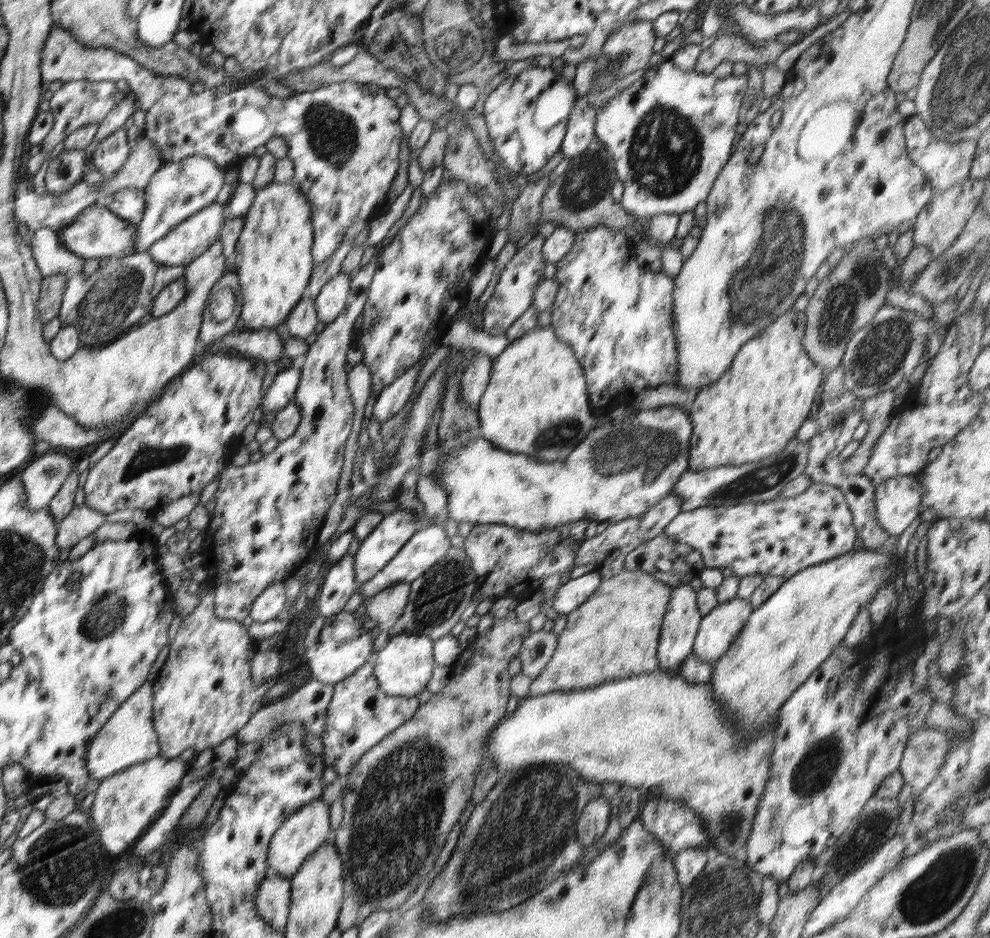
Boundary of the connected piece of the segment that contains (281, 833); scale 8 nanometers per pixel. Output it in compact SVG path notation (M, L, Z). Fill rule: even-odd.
M322 798L309 802L289 816L270 839L266 866L270 874L290 878L320 848L330 834L330 805Z

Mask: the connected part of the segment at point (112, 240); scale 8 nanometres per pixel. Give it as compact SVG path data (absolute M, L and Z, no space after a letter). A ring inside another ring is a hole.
M101 201L87 208L73 224L58 230L57 233L62 246L66 246L73 254L82 258L117 259L133 252L134 234L137 234L137 227L114 214L114 211L108 209Z

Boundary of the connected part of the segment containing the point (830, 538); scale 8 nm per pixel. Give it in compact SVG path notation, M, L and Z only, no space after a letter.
M813 482L807 489L792 498L774 499L770 502L738 503L736 506L707 506L690 509L677 514L663 530L676 542L689 544L701 552L706 567L730 568L739 578L756 574L762 577L778 577L783 581L794 574L846 554L854 546L857 532L853 525L853 514L842 491L825 482Z

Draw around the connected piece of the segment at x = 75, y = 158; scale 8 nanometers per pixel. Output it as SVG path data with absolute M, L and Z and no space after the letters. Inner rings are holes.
M62 151L54 157L46 172L46 190L64 194L83 181L87 155L84 151Z

